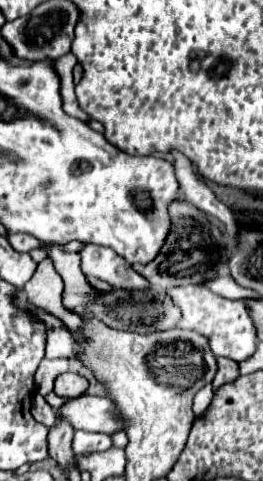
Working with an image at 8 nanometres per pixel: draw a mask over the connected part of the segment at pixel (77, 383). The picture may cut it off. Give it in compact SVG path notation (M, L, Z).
M65 372L65 374L57 376L53 392L63 398L73 398L73 396L81 396L87 386L89 386L89 382L83 376L79 376L75 372Z

